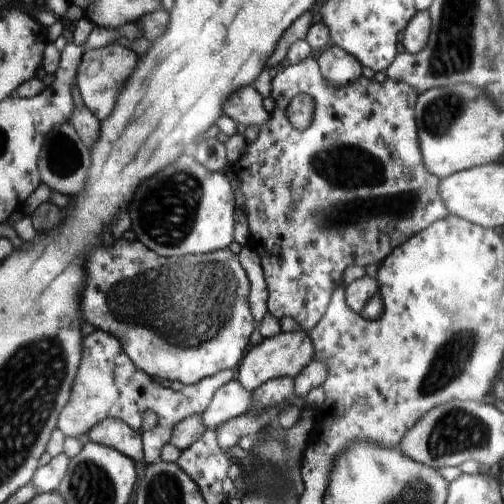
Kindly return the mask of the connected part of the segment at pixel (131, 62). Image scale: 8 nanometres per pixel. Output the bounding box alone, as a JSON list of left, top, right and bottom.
[75,42,135,122]

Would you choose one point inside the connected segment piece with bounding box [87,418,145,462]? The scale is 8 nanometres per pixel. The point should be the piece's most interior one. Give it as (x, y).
(116, 434)

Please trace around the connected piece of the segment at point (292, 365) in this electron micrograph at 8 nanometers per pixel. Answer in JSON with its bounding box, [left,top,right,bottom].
[237,330,315,392]

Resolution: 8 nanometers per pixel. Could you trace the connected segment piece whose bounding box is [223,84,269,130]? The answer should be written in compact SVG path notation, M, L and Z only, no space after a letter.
M249 84L249 88L241 88L241 92L237 92L237 96L229 96L229 100L225 100L225 116L231 118L237 126L243 124L247 126L257 126L261 130L261 126L265 124L265 120L269 120L269 114L263 110L261 104L261 96L257 94L257 90L253 88L253 84Z

